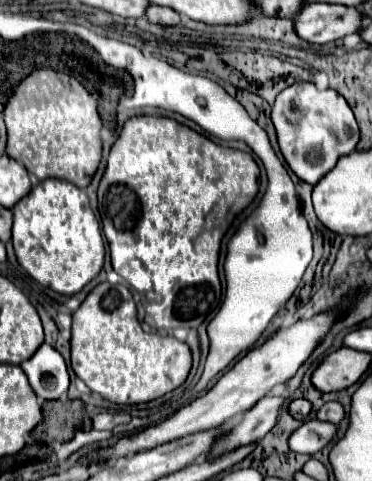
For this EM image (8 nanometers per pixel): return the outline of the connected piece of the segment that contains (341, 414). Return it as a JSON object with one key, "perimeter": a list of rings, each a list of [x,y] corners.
{"perimeter":[[[327,402],[323,404],[323,408],[317,412],[319,420],[327,420],[333,424],[339,424],[345,418],[345,408],[339,402]]]}

